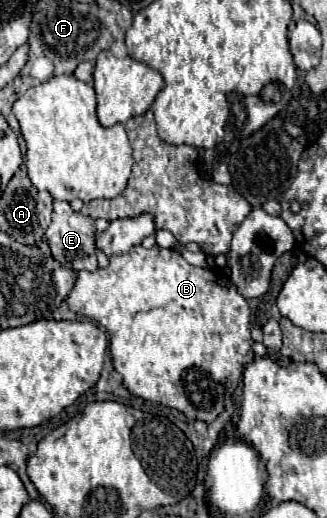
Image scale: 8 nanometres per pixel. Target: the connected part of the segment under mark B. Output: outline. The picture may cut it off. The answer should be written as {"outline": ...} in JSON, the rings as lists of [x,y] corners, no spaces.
{"outline":[[[135,245],[125,255],[111,255],[107,267],[79,273],[67,297],[67,305],[73,313],[97,321],[109,333],[113,367],[121,373],[123,385],[133,395],[173,407],[189,419],[215,421],[223,411],[225,397],[237,389],[245,365],[255,357],[249,345],[247,299],[239,295],[231,281],[221,279],[215,271],[193,267],[173,249],[159,245],[151,249]]]}

